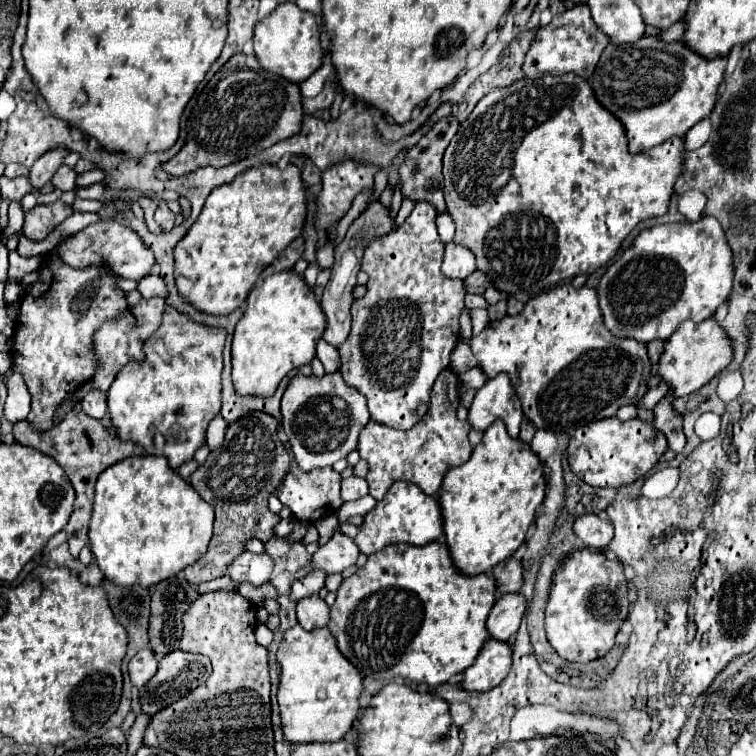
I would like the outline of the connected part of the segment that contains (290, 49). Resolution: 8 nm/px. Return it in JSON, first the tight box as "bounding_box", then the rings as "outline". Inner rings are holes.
{"bounding_box":[254,3,324,83],"outline":[[[296,3],[278,5],[266,19],[258,21],[254,29],[254,53],[260,65],[270,73],[276,73],[292,83],[306,81],[324,59],[316,15],[302,11]]]}

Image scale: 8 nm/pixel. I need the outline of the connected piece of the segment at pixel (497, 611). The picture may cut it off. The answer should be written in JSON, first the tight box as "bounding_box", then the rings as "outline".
{"bounding_box":[486,593,526,641],"outline":[[[506,593],[500,595],[494,603],[486,627],[492,637],[500,641],[508,641],[518,633],[522,615],[526,611],[526,597],[522,593]]]}

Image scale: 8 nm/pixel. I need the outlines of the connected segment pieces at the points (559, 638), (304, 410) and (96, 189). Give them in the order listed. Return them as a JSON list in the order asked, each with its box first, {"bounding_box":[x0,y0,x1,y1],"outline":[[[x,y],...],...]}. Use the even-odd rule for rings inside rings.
[{"bounding_box":[546,549,628,663],"outline":[[[574,549],[570,557],[556,567],[546,605],[546,633],[560,657],[572,663],[600,659],[614,645],[620,623],[628,617],[628,579],[618,561],[610,561],[602,551]]]},{"bounding_box":[282,371,370,471],"outline":[[[338,371],[324,377],[292,377],[282,397],[282,415],[282,429],[288,435],[294,459],[304,471],[328,467],[348,457],[358,445],[358,433],[370,421],[366,397],[354,387],[348,387]]]},{"bounding_box":[78,183,108,199],"outline":[[[94,183],[94,185],[88,185],[88,187],[78,189],[78,197],[80,197],[80,199],[102,199],[102,195],[104,195],[106,191],[108,191],[106,185]]]}]

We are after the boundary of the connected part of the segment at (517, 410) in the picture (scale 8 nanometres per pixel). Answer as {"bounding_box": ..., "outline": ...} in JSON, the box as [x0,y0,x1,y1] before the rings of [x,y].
{"bounding_box":[468,373,522,437],"outline":[[[500,373],[484,383],[476,391],[476,397],[470,405],[468,421],[474,429],[486,431],[496,419],[506,423],[506,429],[512,437],[518,437],[520,421],[522,421],[522,403],[516,395],[508,373]]]}

